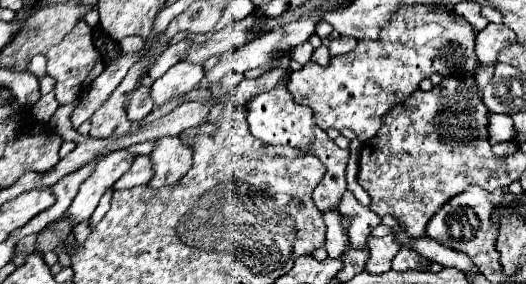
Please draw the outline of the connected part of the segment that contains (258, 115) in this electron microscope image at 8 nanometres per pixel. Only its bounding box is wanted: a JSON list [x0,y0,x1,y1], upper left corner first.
[248,84,350,212]

